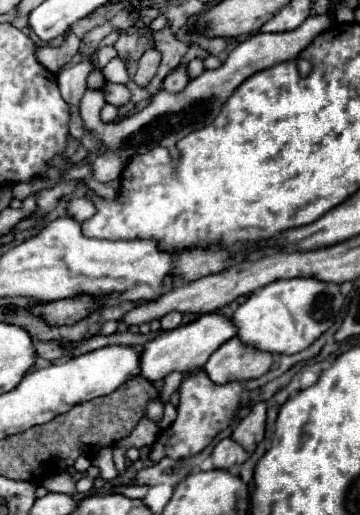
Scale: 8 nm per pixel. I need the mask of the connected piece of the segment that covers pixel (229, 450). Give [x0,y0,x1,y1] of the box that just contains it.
[211,438,249,470]

